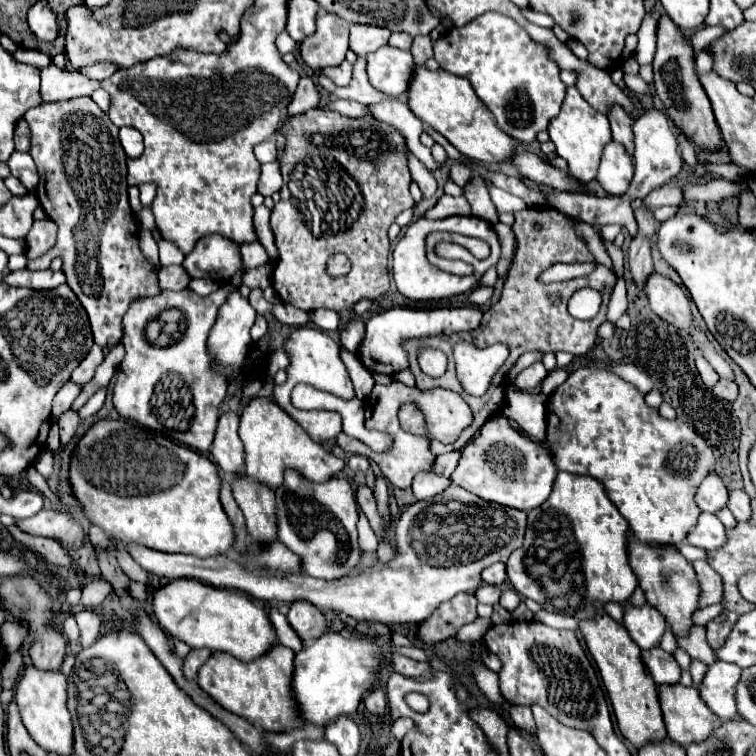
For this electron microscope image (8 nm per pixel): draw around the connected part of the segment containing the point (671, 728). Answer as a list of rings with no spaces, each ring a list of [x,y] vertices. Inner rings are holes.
[[[658,686],[658,696],[668,738],[680,746],[706,740],[710,732],[722,724],[722,720],[716,718],[716,714],[712,714],[712,710],[708,710],[708,706],[702,702],[694,686]]]

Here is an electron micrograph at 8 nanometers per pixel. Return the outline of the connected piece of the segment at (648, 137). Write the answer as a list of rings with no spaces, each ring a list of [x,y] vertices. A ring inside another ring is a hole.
[[[656,108],[646,110],[642,116],[638,116],[634,120],[634,142],[636,142],[636,152],[634,152],[636,172],[634,172],[630,190],[626,194],[630,200],[646,198],[652,188],[660,188],[660,186],[668,184],[684,168],[684,160],[682,160],[682,154],[678,152],[676,136],[668,124],[668,118],[660,110],[656,110]]]

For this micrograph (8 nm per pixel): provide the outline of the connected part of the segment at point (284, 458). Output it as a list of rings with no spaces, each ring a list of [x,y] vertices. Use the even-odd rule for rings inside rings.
[[[250,398],[250,402],[242,410],[238,434],[244,442],[246,474],[262,484],[268,484],[270,488],[282,484],[284,468],[300,470],[306,478],[314,482],[324,482],[346,466],[343,459],[326,452],[320,444],[316,444],[304,432],[304,428],[296,420],[292,420],[272,398]]]

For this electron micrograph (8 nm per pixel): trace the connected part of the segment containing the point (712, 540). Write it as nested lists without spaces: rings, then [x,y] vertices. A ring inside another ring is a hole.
[[[702,512],[696,526],[688,532],[686,542],[704,550],[716,550],[724,544],[724,524],[716,518],[716,514]]]

